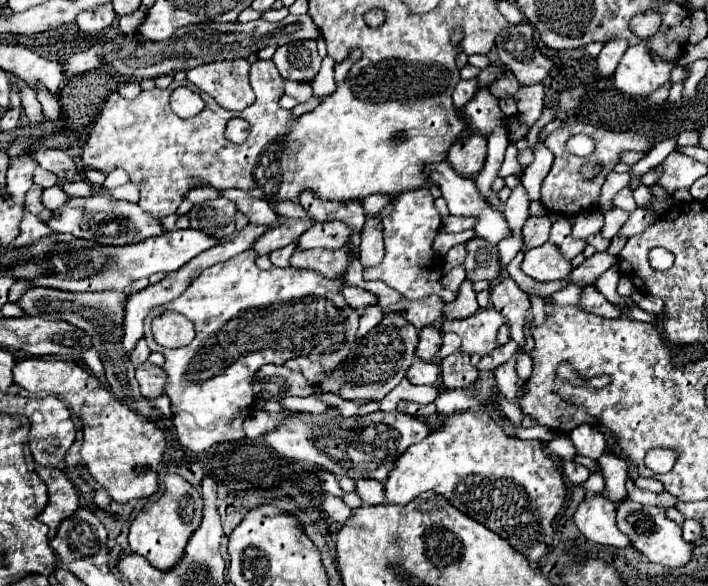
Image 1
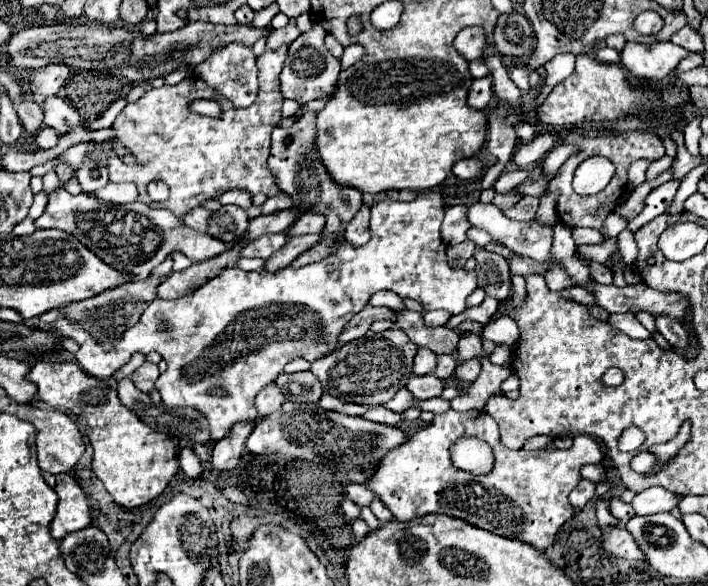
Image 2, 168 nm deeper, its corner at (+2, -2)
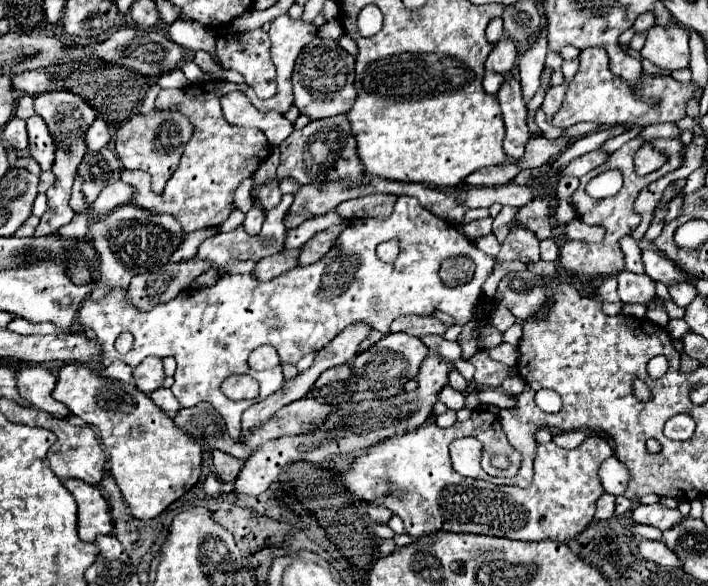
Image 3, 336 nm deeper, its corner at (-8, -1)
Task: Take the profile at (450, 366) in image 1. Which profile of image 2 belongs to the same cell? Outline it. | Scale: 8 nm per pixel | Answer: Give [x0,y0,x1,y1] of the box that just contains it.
[458,333,482,363]

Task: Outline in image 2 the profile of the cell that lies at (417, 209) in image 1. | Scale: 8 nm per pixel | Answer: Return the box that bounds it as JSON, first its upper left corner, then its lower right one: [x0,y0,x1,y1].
[36,191,478,441]

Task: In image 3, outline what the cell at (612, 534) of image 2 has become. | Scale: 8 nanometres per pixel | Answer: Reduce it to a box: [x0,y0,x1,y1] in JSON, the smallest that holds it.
[638,540,680,566]

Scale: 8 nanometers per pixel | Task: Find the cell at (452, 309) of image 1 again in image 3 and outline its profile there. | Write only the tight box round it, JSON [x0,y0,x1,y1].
[390,316,446,336]

